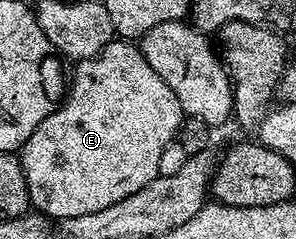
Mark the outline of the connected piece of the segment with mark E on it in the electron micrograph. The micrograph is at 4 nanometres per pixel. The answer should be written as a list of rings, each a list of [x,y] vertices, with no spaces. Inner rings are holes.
[[[129,39],[110,40],[98,56],[77,61],[73,68],[74,81],[66,101],[32,130],[28,142],[20,149],[31,205],[43,217],[56,216],[64,222],[104,210],[155,180],[160,170],[160,154],[164,146],[175,143],[184,119],[182,106],[168,82],[146,61],[141,47]]]

